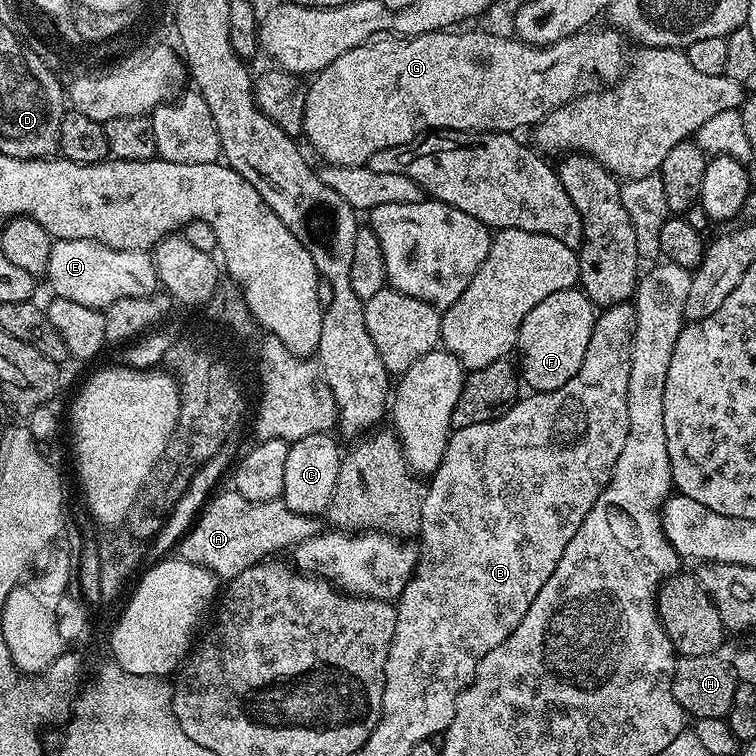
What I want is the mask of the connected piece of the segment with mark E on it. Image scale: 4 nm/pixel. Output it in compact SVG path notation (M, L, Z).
M56 240L50 250L50 262L46 273L46 281L52 287L53 297L70 298L70 302L78 302L82 306L109 308L118 298L142 298L151 296L157 291L156 267L148 252L138 250L114 250L110 246L102 246L93 240Z

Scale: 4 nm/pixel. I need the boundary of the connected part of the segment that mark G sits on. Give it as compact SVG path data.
M600 26L543 46L523 44L511 35L460 32L464 30L441 30L410 37L372 36L362 42L362 46L346 50L342 58L334 58L330 66L311 77L312 84L310 80L307 85L303 139L308 139L309 146L324 159L325 165L358 166L367 165L378 150L408 144L417 134L429 130L516 134L519 128L531 129L556 108L576 99L581 89L595 89L596 80L601 80L601 85L611 86L625 75L624 33L611 26L596 27Z

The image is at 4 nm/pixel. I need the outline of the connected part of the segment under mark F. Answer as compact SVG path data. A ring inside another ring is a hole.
M578 288L550 294L526 314L519 328L517 349L522 354L519 360L520 376L527 389L532 392L556 390L578 372L585 358L590 334L593 333L595 317L595 305Z

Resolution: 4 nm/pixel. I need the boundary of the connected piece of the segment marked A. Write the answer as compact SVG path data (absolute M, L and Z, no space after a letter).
M228 490L219 496L213 495L204 505L203 511L196 517L195 523L178 545L178 556L186 562L196 563L200 567L215 573L220 578L237 576L242 570L261 563L265 558L270 558L274 552L280 552L283 548L295 550L302 542L320 535L322 531L320 516L303 516L294 514L290 506L284 504L283 499L271 500L270 502L250 502L242 498L234 490Z

